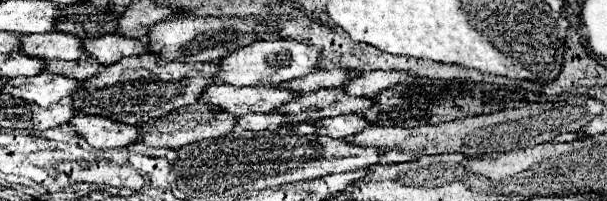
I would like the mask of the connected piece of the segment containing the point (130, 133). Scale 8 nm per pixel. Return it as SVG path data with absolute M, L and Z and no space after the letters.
M86 115L82 119L74 119L72 125L76 127L76 133L96 149L120 149L138 143L142 139L140 129L136 125L118 123L98 115Z

